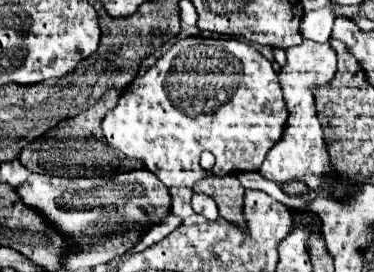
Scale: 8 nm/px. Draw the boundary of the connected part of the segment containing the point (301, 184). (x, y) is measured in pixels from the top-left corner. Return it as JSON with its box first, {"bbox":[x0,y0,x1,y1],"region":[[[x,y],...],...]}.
{"bbox":[279,181,309,195],"region":[[[287,181],[287,183],[281,183],[279,187],[287,195],[303,195],[303,193],[309,191],[309,187],[307,187],[305,181]]]}

